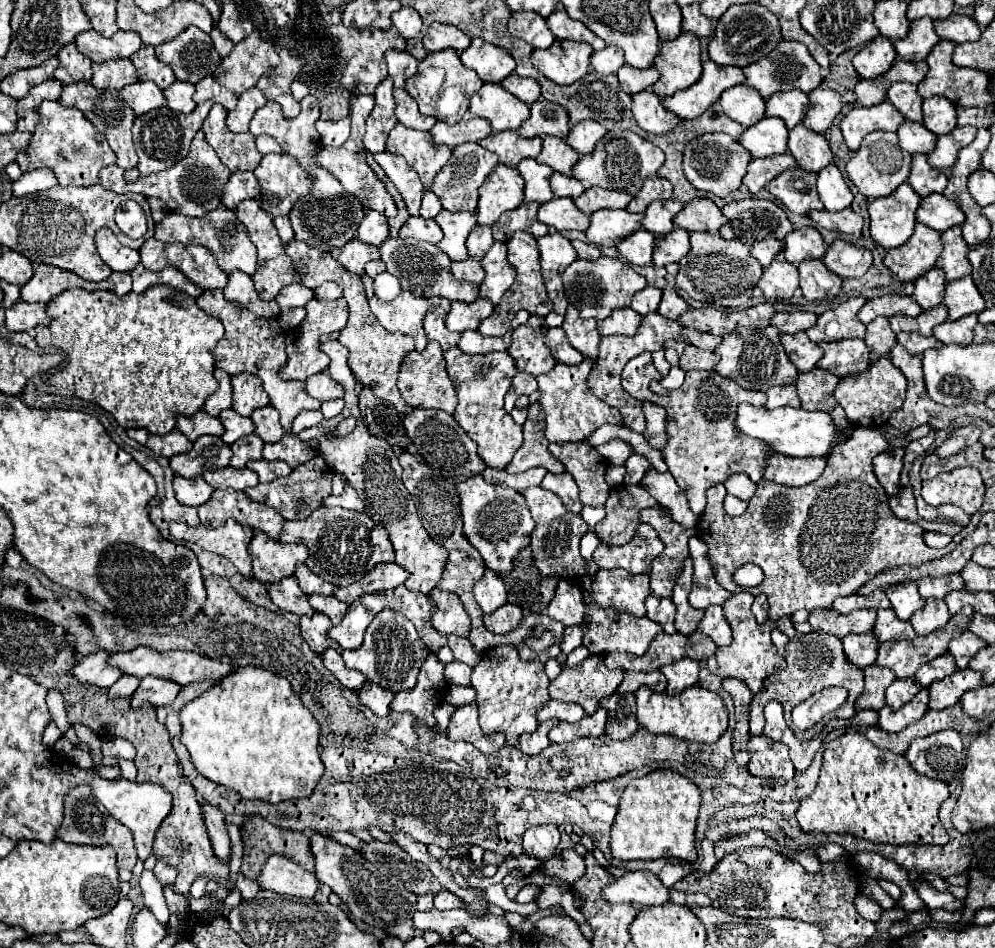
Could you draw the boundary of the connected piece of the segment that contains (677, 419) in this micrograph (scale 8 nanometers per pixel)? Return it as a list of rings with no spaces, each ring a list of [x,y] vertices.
[[[650,352],[631,358],[621,374],[625,392],[641,402],[647,400],[667,410],[667,446],[663,448],[663,456],[679,488],[687,494],[691,510],[701,516],[705,508],[705,490],[709,486],[725,482],[735,472],[745,472],[753,482],[763,478],[763,470],[767,468],[767,462],[773,458],[775,450],[767,442],[739,434],[735,428],[735,418],[737,406],[741,402],[765,406],[767,398],[763,392],[749,392],[739,388],[731,378],[723,378],[715,370],[687,372],[683,386],[679,390],[671,390],[669,396],[651,392],[650,383],[660,379],[661,375],[653,365]]]

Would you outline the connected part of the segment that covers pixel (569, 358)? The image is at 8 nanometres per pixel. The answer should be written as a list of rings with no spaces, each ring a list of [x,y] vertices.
[[[549,328],[547,336],[545,336],[545,344],[549,346],[551,354],[555,356],[557,362],[563,362],[563,364],[579,364],[583,362],[583,354],[575,352],[569,342],[567,342],[567,336],[563,334],[563,328]]]

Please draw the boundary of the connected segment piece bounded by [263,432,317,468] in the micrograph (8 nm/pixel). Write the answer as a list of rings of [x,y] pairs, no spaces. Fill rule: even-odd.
[[[293,432],[283,434],[283,438],[275,444],[265,444],[263,458],[265,460],[285,460],[291,468],[311,460],[317,456],[317,442],[301,442]]]

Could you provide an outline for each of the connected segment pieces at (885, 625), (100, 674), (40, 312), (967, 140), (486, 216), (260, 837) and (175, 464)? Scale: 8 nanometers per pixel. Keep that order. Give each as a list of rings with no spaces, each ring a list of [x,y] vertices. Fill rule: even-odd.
[[[879,610],[877,612],[877,622],[873,626],[873,636],[879,644],[887,640],[911,640],[915,638],[915,630],[911,622],[903,622],[895,618],[893,610]]]
[[[95,652],[79,662],[75,662],[71,668],[67,668],[67,674],[75,676],[81,684],[95,684],[101,688],[109,688],[113,682],[119,680],[123,672],[107,666],[107,652]]]
[[[19,300],[11,308],[5,310],[5,324],[11,332],[25,332],[33,330],[35,326],[49,324],[51,318],[45,312],[45,304],[29,304]]]
[[[957,126],[953,132],[949,132],[947,136],[939,136],[937,138],[937,148],[927,156],[929,164],[937,170],[949,168],[955,164],[957,160],[957,152],[971,144],[977,136],[977,128],[975,126]]]
[[[499,164],[479,188],[477,222],[491,226],[505,210],[513,210],[523,202],[523,178],[517,168]]]
[[[249,816],[243,826],[241,826],[241,840],[243,840],[243,864],[241,864],[241,872],[247,878],[257,878],[259,872],[263,870],[265,862],[269,856],[279,854],[285,856],[289,860],[293,860],[297,866],[301,866],[303,870],[313,872],[313,858],[309,852],[309,838],[303,832],[295,832],[295,830],[283,830],[279,826],[269,824],[267,820],[263,820],[261,816]]]
[[[201,436],[185,454],[171,458],[171,470],[183,478],[199,478],[205,470],[219,470],[229,466],[233,452],[219,436]]]

